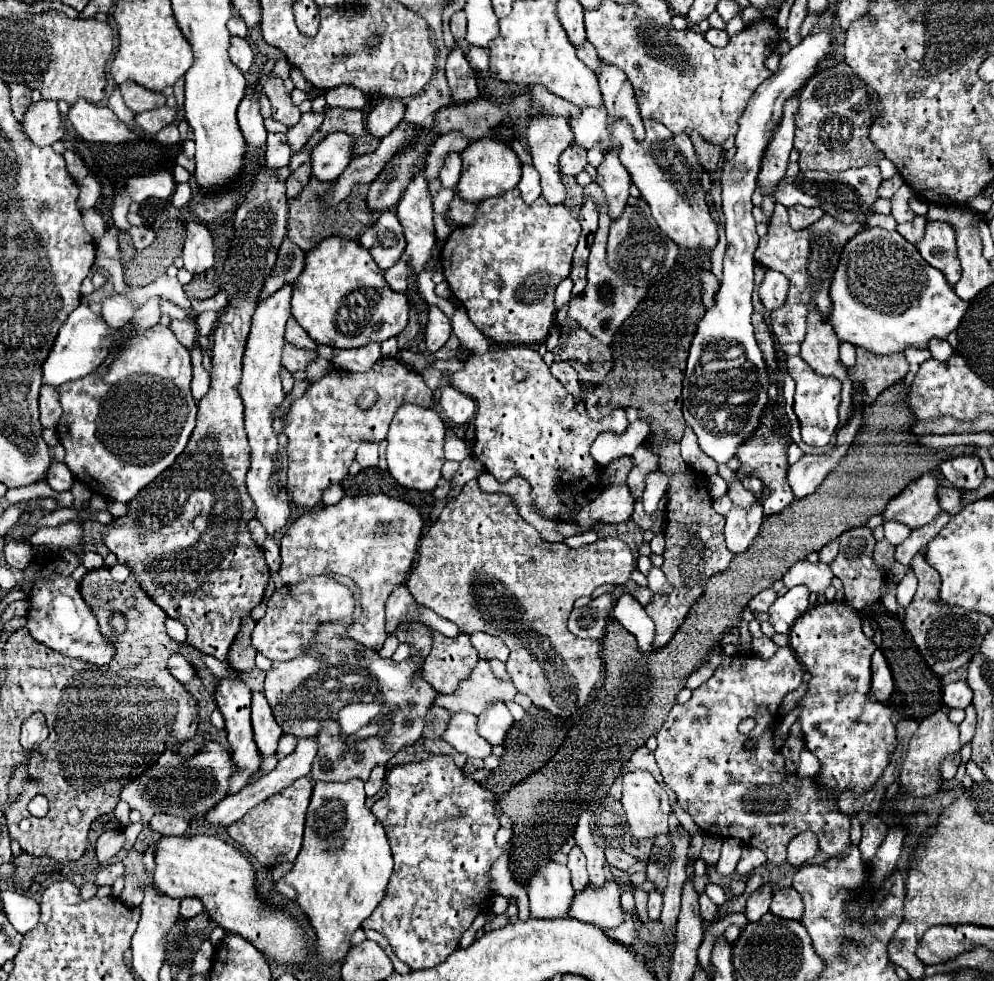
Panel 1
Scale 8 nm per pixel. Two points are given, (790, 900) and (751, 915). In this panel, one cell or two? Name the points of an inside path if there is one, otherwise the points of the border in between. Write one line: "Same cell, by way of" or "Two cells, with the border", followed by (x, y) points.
Two cells, with the border (769, 912), (772, 895), (774, 894), (776, 887)

